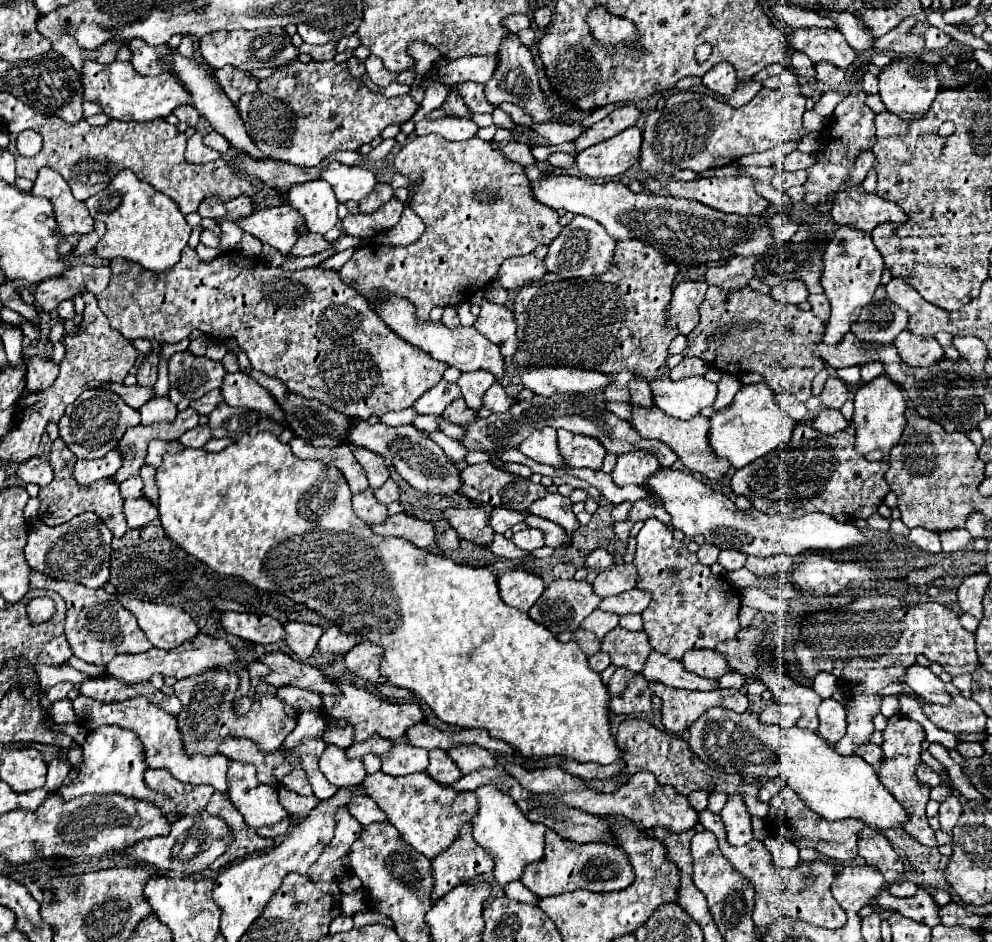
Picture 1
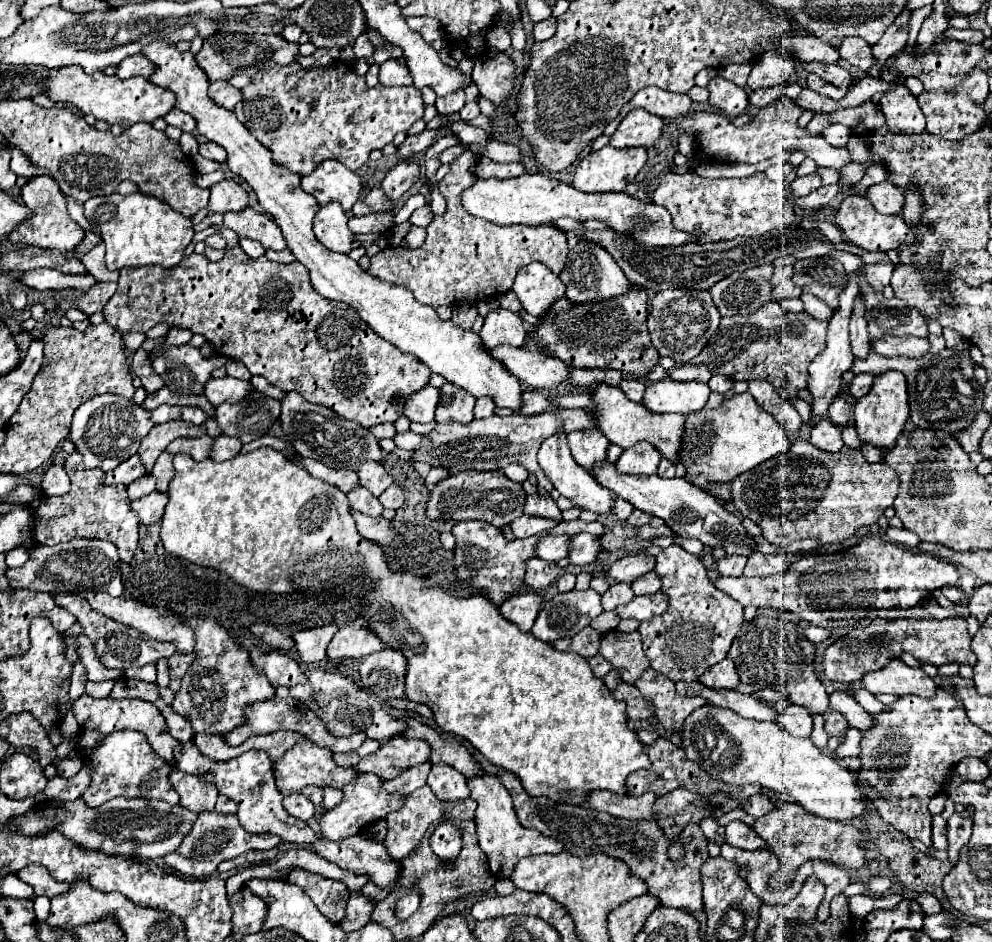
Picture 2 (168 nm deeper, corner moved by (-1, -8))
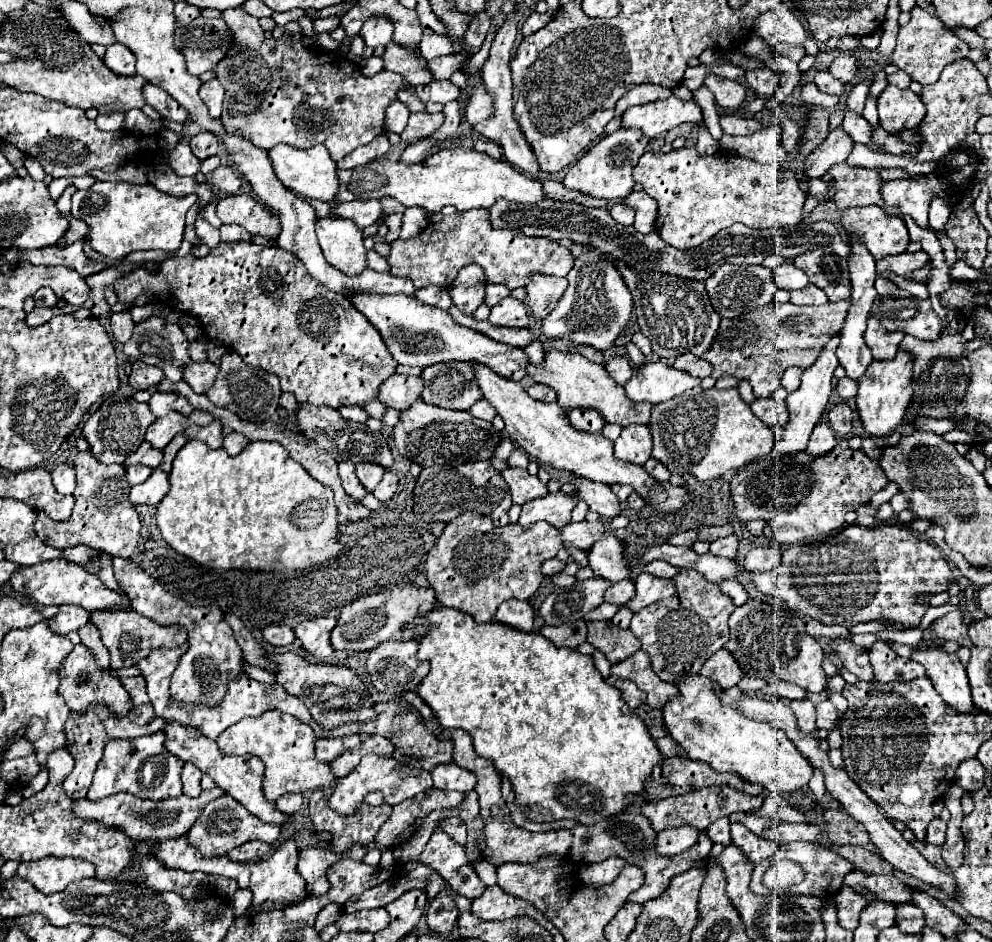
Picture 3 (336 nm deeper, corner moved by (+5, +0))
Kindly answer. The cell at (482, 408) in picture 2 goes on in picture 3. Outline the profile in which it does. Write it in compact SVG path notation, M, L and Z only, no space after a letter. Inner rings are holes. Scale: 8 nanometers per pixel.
M481 399L481 401L477 401L471 409L469 409L477 419L485 419L485 421L493 421L495 419L495 409L493 409L493 405L489 403L489 401L485 401L485 399Z

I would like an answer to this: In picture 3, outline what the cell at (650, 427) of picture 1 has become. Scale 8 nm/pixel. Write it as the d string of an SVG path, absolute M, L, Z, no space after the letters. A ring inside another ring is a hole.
M549 349L549 351L545 351L543 365L537 367L537 365L529 363L527 373L535 383L545 383L545 385L553 387L557 391L559 405L565 409L591 407L591 409L597 409L605 417L607 423L617 423L621 427L627 427L631 423L649 425L649 415L651 415L653 405L629 401L629 397L625 397L625 389L609 377L609 373L605 371L603 365L589 361L579 353L563 353L557 349Z

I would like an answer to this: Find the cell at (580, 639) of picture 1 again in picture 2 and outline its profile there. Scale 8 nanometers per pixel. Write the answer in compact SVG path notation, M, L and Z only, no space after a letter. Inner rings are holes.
M585 627L581 633L577 633L573 639L559 639L553 643L559 651L573 651L579 653L585 659L591 659L599 651L599 639L601 635L593 627Z

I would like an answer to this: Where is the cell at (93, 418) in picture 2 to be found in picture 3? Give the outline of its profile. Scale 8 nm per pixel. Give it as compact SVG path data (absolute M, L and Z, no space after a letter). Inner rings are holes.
M111 397L95 413L91 413L89 421L83 427L83 435L91 445L91 453L101 463L107 463L107 465L123 463L127 459L127 455L137 451L139 445L145 441L145 431L155 419L157 417L151 413L147 403L137 403L135 399Z

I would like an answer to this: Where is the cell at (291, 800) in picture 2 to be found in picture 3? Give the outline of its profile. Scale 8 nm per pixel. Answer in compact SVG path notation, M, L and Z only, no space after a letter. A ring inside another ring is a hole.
M287 793L287 795L279 797L279 799L275 801L275 805L277 805L277 809L281 809L281 813L293 815L293 813L297 813L297 811L301 809L301 805L303 805L303 795L301 795L301 793Z

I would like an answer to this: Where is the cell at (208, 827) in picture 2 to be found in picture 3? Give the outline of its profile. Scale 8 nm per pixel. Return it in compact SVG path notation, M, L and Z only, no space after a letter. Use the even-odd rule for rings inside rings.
M223 795L219 799L213 799L205 809L203 813L197 817L197 821L193 823L191 831L189 831L189 843L195 845L205 857L209 855L225 855L227 851L247 843L247 841L253 841L253 839L259 839L259 841L265 841L265 843L273 843L281 833L281 825L275 825L275 823L265 823L265 821L259 821L259 817L251 815L239 801L235 801L231 795Z

